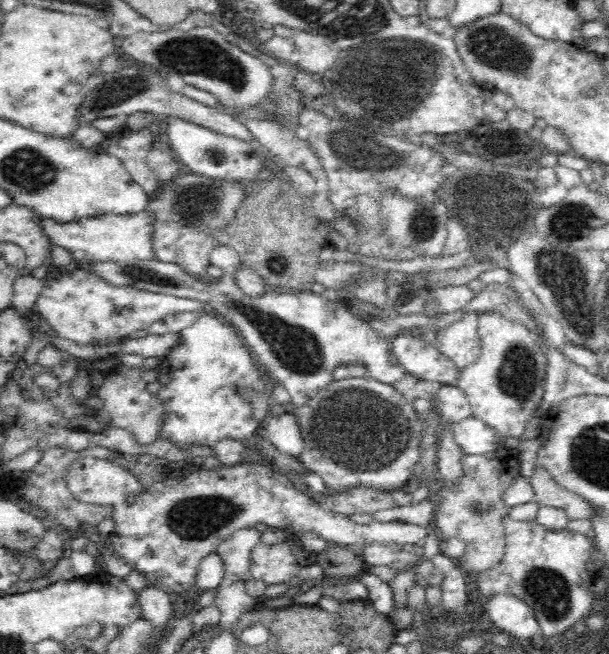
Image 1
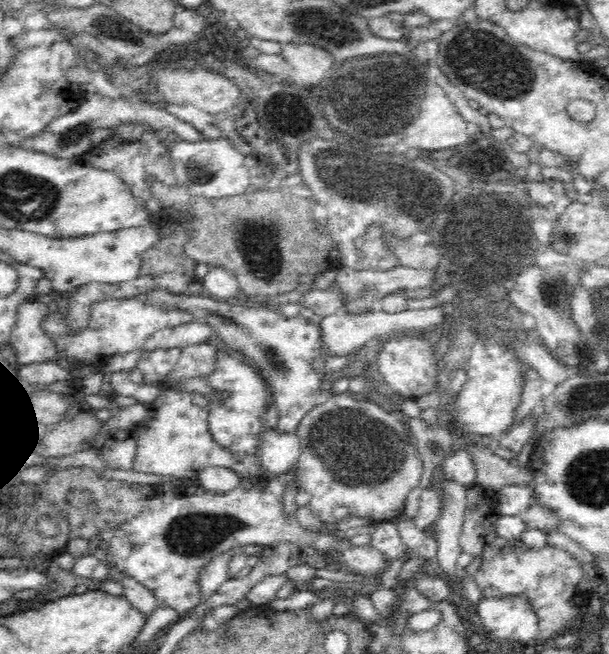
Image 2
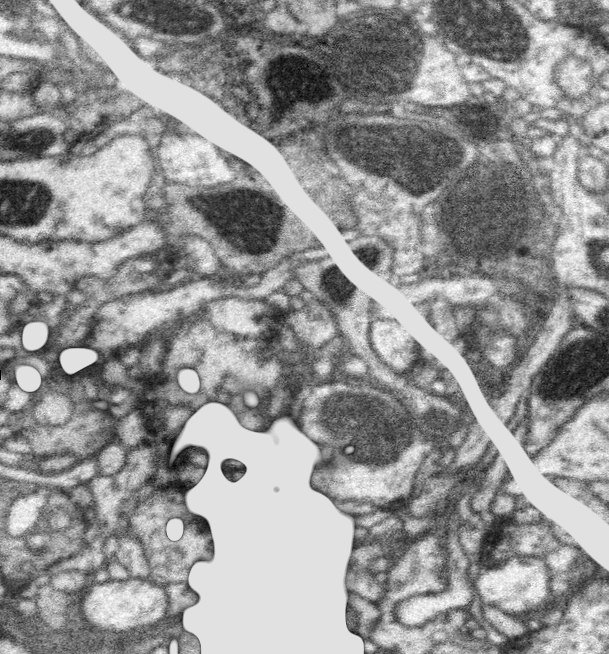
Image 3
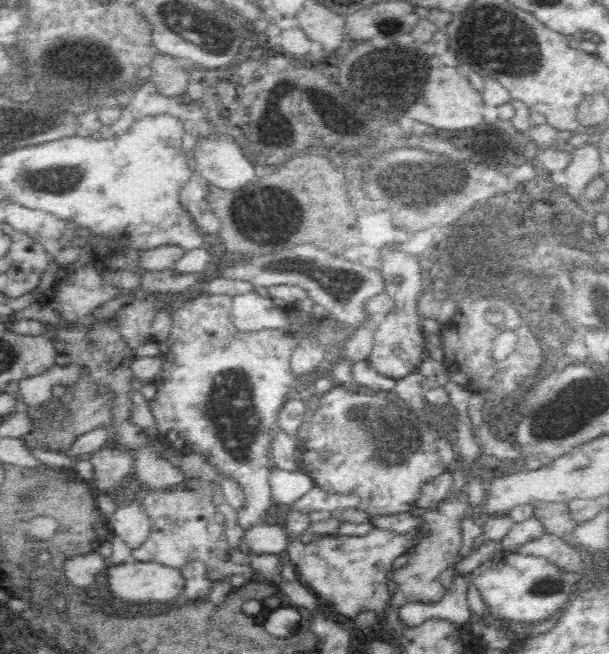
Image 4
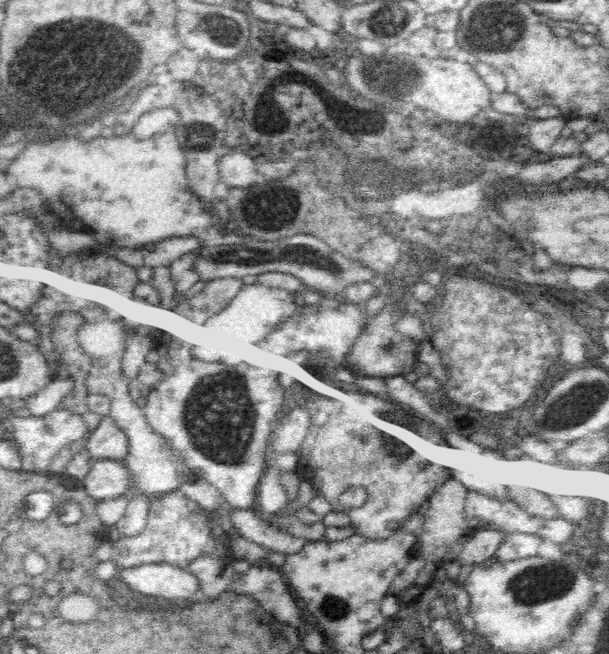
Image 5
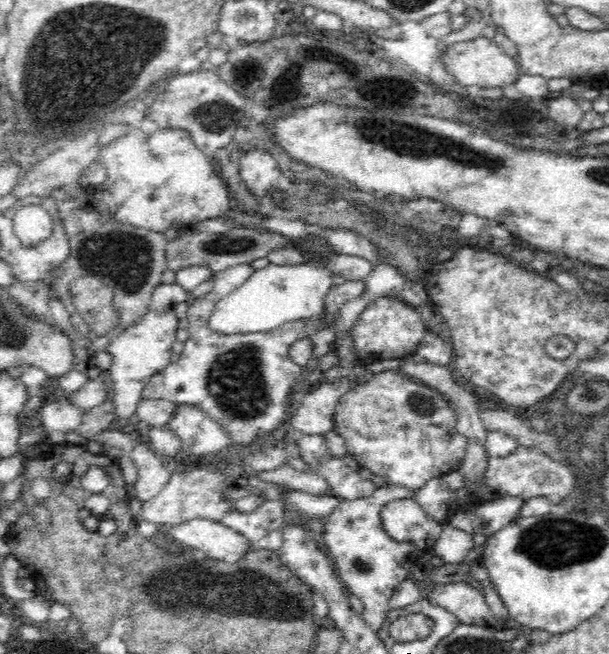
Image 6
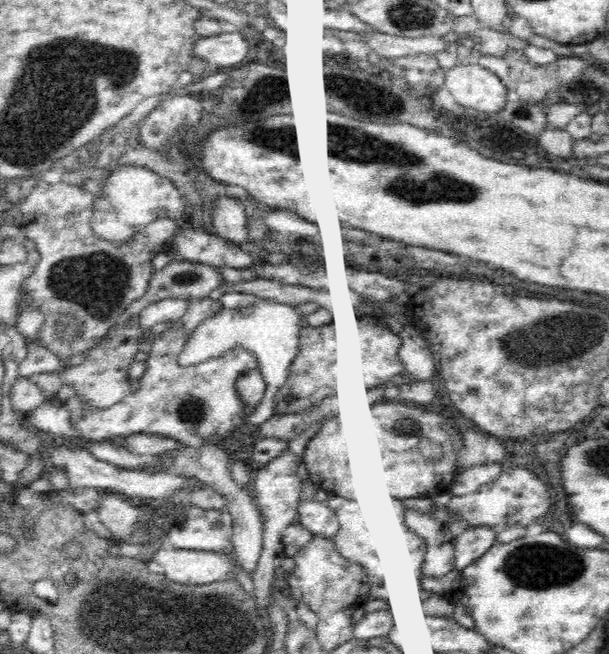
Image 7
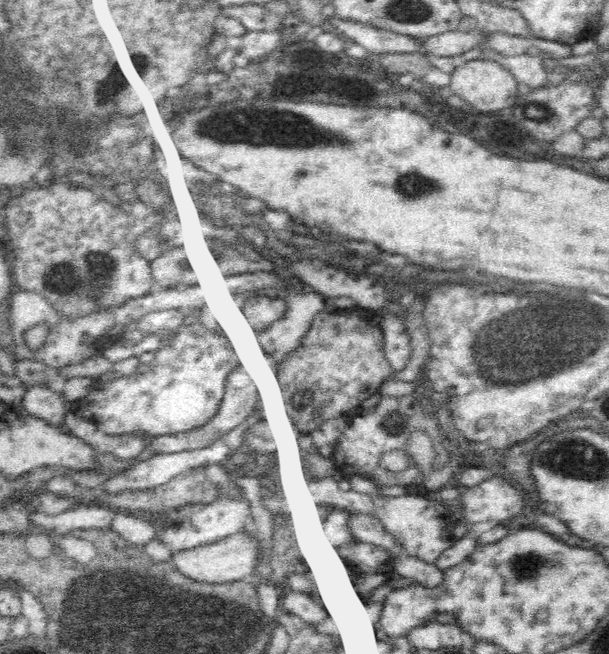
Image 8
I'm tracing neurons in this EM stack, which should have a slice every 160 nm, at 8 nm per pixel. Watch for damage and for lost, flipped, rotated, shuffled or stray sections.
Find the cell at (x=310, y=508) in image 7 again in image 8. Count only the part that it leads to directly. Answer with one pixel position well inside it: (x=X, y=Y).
(x=365, y=527)

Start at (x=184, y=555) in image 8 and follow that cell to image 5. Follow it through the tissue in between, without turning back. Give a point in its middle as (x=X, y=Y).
(x=167, y=581)

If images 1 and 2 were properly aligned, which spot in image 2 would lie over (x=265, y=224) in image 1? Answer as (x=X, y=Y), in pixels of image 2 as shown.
(x=255, y=242)

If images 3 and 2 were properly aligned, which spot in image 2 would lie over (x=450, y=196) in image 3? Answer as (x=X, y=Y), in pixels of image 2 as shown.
(x=444, y=238)

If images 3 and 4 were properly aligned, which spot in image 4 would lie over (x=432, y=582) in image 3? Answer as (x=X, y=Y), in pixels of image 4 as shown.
(x=438, y=584)

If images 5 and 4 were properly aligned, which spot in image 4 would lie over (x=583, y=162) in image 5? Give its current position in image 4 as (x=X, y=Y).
(x=581, y=168)

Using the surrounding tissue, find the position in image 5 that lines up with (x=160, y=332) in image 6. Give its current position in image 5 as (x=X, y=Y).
(x=134, y=366)

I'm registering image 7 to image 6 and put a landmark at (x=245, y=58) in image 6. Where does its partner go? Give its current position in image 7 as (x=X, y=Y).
(x=212, y=87)

